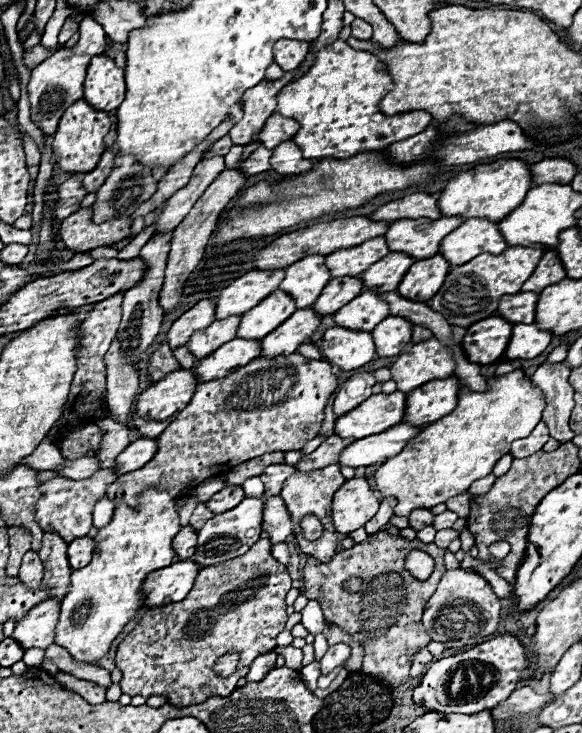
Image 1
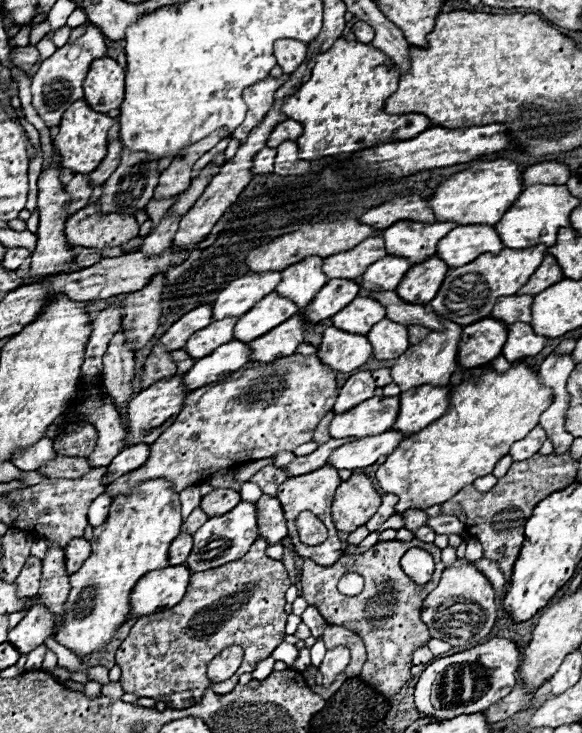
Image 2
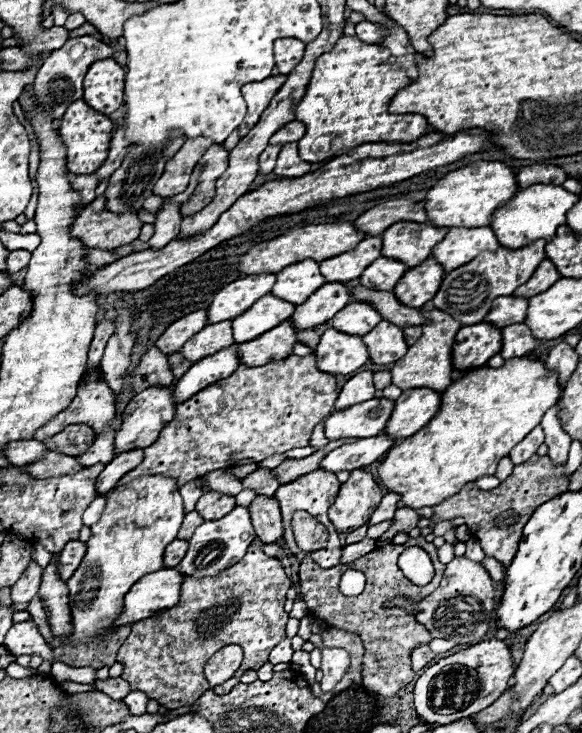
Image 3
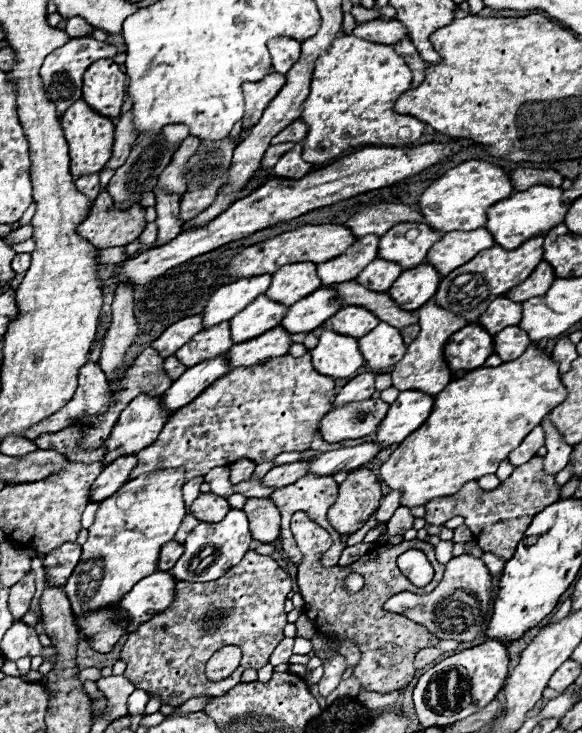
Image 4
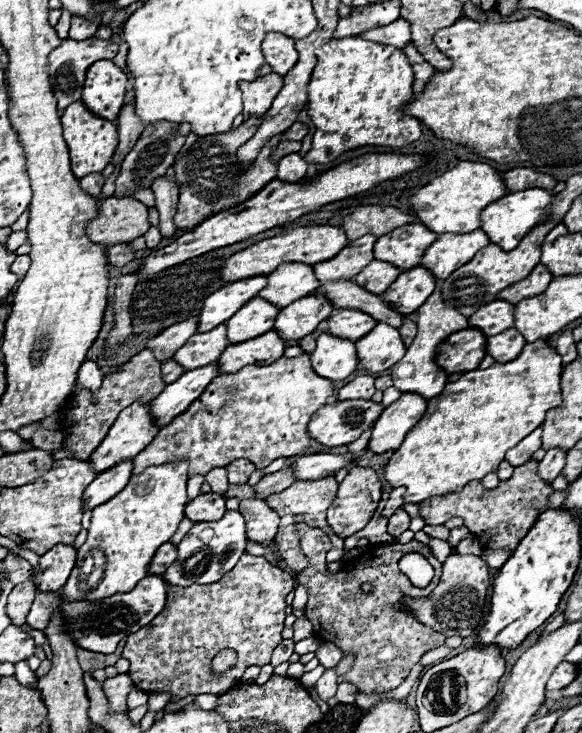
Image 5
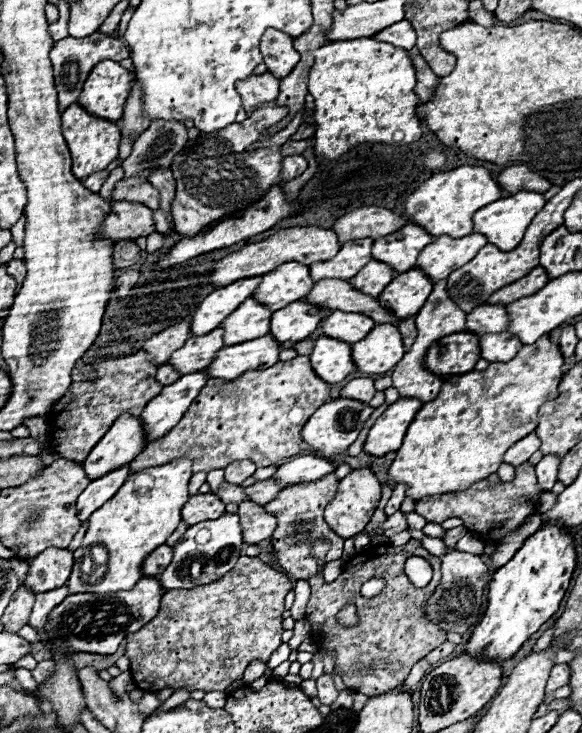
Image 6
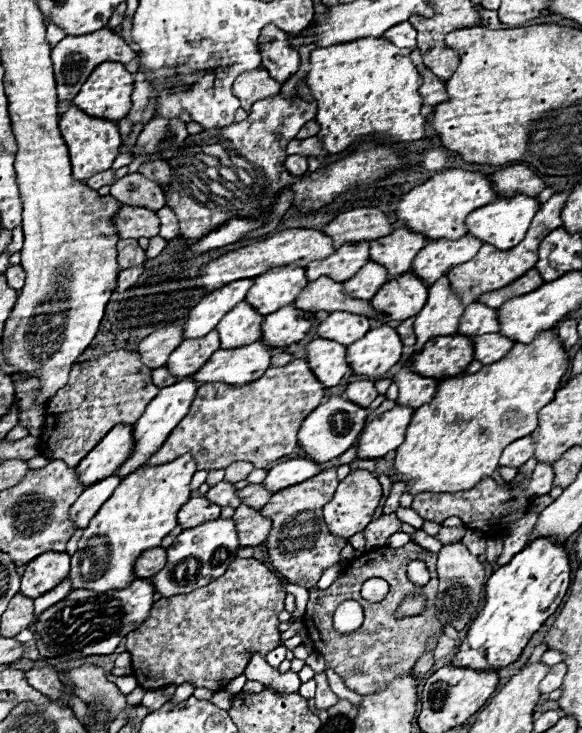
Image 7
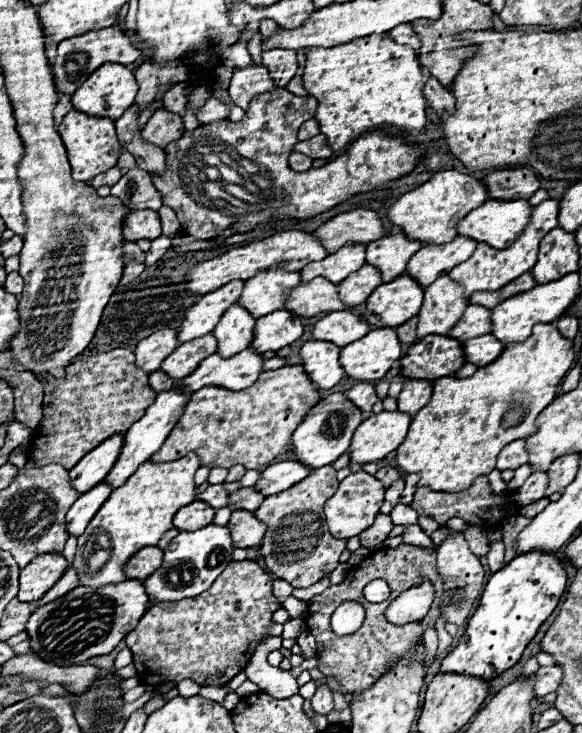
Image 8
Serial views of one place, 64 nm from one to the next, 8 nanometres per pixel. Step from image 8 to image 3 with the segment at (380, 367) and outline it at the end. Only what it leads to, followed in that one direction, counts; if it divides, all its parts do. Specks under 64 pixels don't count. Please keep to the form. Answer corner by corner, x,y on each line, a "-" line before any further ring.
382,320
374,330
370,330
364,336
364,344
368,346
374,364
396,362
408,350
408,344
404,340
404,330
388,320

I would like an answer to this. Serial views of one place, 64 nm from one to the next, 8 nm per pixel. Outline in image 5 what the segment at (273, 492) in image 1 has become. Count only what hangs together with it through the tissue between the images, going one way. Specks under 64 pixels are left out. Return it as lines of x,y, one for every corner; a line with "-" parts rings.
230,484
230,488
226,490
224,496
244,500
244,498
256,498
256,492
254,492
254,486
250,486
250,484

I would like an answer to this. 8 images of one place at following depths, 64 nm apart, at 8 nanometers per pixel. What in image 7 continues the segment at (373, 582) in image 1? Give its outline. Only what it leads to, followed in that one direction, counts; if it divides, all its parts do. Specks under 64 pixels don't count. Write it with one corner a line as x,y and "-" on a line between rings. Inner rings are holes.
408,542
402,548
390,548
390,546
378,546
368,552
364,552
360,558
352,560
344,574
326,590
318,590
316,586
310,588
310,602
304,614
304,624
308,628
310,638
314,640
314,648
324,656
326,666
334,668
334,672
344,680
344,684
358,692
358,694
374,694
378,690
384,690
390,682
400,678
402,674
408,674
416,660
426,652
426,642
430,638
438,640
442,634
442,624
436,618
436,590
438,590
438,574
436,574
436,554
424,550
416,542
-
412,560
424,560
432,578
428,586
414,586
408,576
406,568
408,562
-
368,578
384,578
390,584
390,592
384,600
380,602
368,602
360,596
360,586
-
410,594
424,594
426,596
426,606
424,612
418,616
406,616
406,618
396,618
398,606
404,602
406,596
-
344,600
356,600
360,602
364,610
364,622
356,632
340,634
332,626
332,616
334,610
344,602

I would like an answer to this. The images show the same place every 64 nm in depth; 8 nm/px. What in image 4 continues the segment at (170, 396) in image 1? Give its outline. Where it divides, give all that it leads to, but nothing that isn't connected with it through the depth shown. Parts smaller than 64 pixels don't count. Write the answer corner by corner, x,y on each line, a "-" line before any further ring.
140,394
136,396
120,414
110,438
106,440
106,458
102,464
116,460
122,454
136,454
142,448
150,446
164,424
168,422
170,412
164,408
162,396

